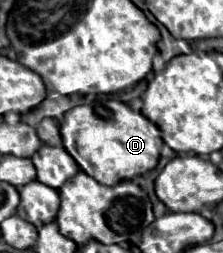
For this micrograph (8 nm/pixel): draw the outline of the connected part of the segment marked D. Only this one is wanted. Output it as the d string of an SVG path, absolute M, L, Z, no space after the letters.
M122 101L70 109L60 123L60 133L66 151L76 159L80 169L102 185L116 185L152 171L158 165L160 147L164 145L160 129Z

